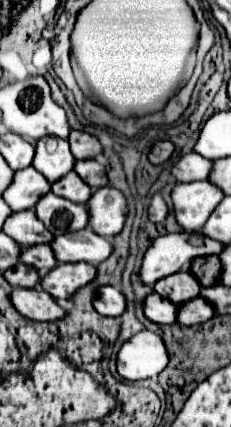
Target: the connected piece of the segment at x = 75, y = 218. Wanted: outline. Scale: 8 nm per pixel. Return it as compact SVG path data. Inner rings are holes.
M52 192L40 198L40 202L36 204L36 216L54 236L62 232L78 232L88 228L90 224L90 214L86 206L64 200Z

